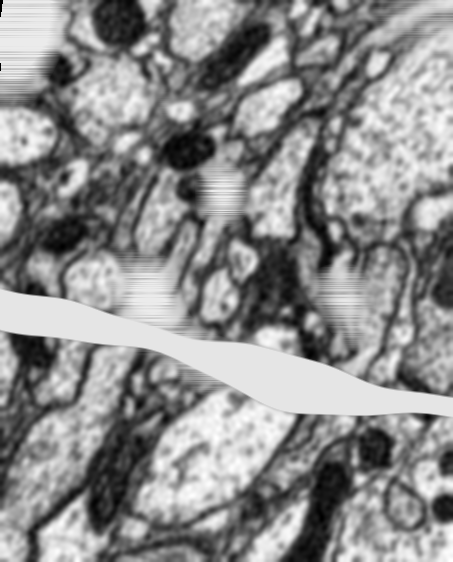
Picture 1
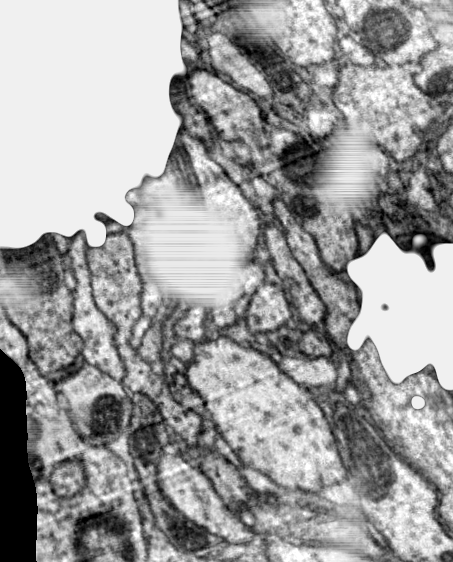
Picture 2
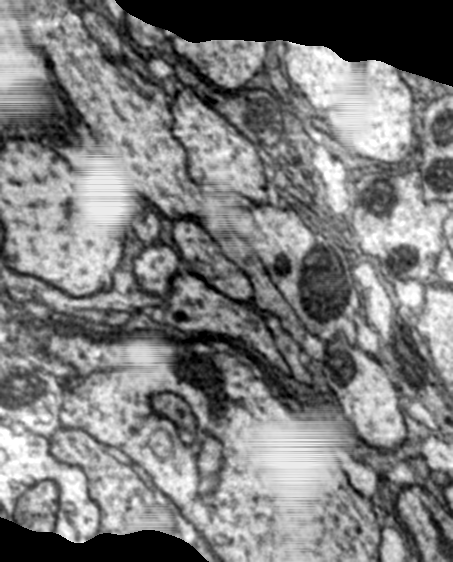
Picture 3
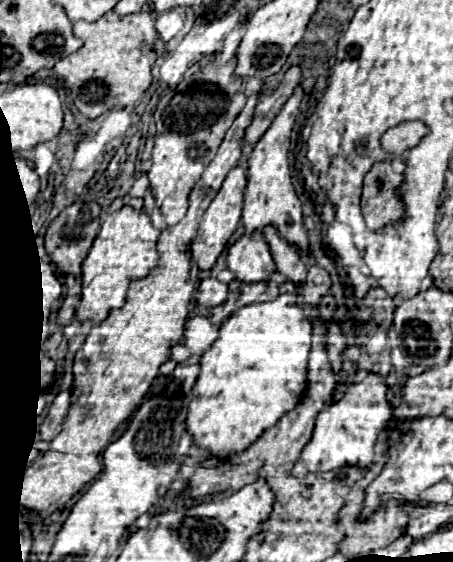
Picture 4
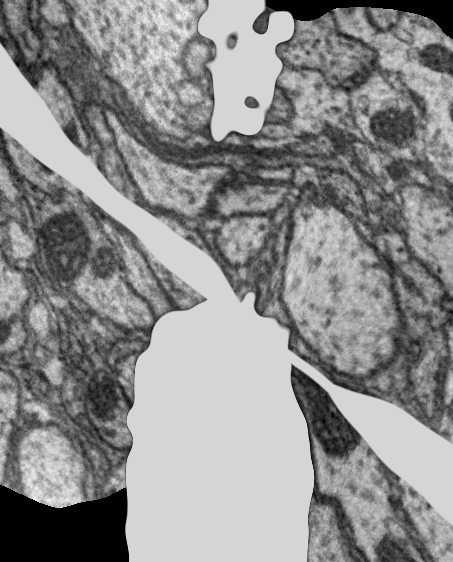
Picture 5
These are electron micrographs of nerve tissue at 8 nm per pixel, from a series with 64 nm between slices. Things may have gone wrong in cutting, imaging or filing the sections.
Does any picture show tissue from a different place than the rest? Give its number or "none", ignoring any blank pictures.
none

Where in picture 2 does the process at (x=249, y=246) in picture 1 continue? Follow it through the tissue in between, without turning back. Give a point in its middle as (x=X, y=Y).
(x=229, y=303)

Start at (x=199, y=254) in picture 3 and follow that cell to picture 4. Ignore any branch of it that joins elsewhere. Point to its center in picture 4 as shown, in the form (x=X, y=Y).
(x=221, y=219)

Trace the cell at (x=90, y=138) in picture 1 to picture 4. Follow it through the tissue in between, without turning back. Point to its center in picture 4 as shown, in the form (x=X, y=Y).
(x=112, y=69)

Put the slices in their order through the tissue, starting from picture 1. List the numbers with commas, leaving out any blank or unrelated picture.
1, 2, 5, 4, 3

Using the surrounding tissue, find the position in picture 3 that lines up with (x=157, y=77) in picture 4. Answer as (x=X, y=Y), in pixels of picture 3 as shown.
(x=366, y=257)

